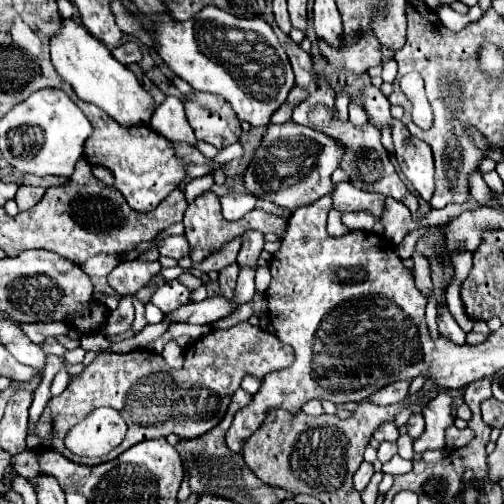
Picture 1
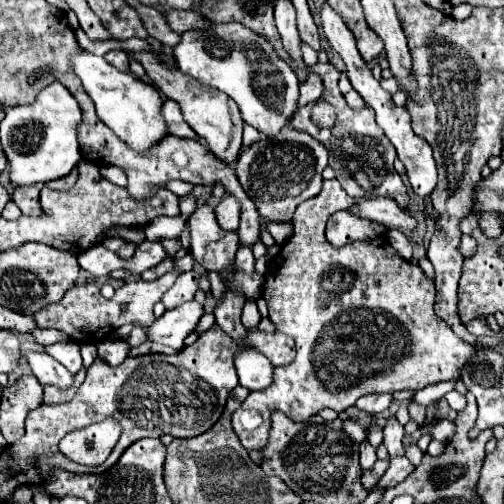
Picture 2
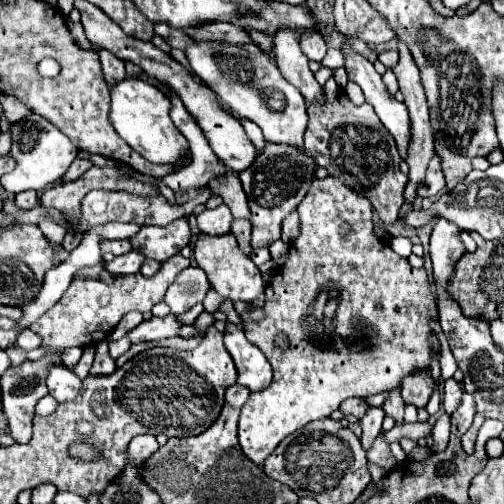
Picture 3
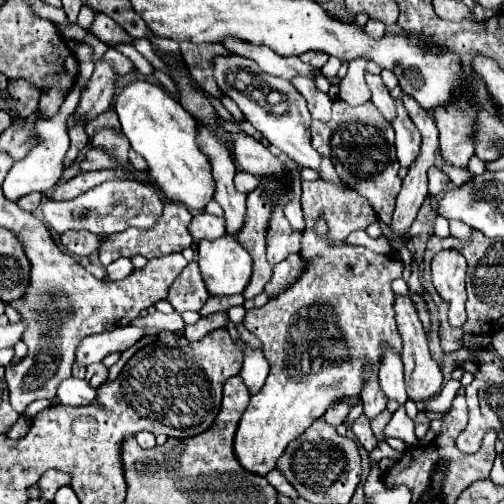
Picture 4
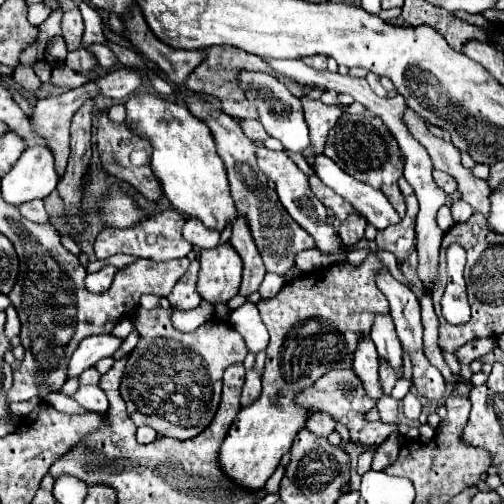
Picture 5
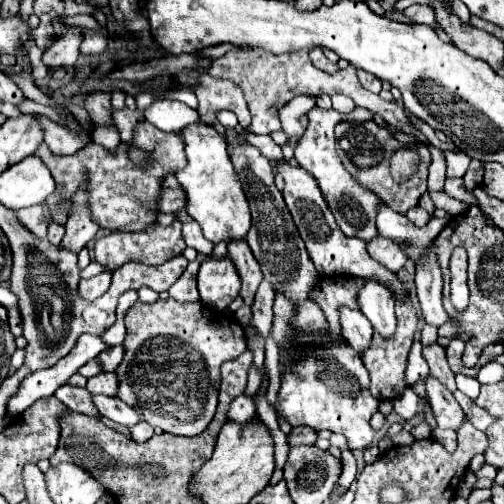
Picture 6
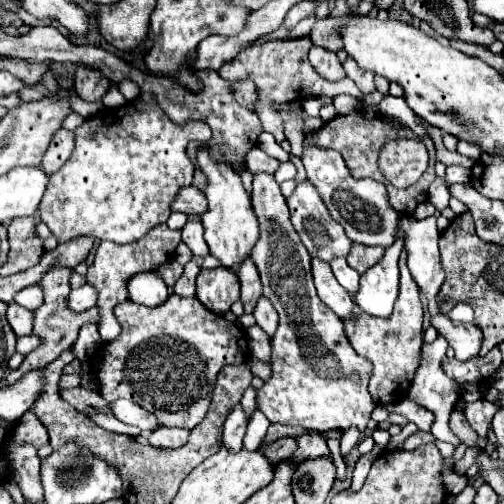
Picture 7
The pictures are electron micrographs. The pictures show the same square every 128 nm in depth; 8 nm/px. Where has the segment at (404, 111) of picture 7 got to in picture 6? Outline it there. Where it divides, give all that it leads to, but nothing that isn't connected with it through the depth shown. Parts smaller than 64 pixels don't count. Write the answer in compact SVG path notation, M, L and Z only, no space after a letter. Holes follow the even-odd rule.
M444 150L444 158L446 158L446 176L448 178L462 178L466 174L468 164L470 164L468 154Z

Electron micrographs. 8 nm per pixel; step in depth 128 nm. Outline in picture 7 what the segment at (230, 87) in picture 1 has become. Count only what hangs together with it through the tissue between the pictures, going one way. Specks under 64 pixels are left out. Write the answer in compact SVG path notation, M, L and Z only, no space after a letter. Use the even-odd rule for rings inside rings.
M327 96L310 97L303 101L303 110L309 116L318 117L321 107L332 102L333 98ZM402 216L400 224L398 224L398 236L400 234L408 234L404 248L408 250L408 270L414 278L414 282L418 284L420 292L426 296L428 300L428 311L431 315L440 313L439 305L436 302L436 294L440 292L442 284L444 284L444 268L440 264L440 256L438 256L438 240L440 233L437 228L437 219L434 216L424 218L424 220L416 220L416 218L408 218Z

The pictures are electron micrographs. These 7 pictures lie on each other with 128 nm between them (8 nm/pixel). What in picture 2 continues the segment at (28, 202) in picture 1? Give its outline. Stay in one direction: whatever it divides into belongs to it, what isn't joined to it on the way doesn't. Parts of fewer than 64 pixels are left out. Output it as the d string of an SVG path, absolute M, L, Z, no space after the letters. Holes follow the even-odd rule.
M20 186L14 190L12 200L18 204L22 214L40 216L40 186Z

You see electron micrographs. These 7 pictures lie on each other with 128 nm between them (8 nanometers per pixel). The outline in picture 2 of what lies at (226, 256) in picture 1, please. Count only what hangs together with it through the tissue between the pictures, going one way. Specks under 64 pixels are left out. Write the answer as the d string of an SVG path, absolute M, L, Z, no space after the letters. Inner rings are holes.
M186 254L184 258L174 260L174 268L170 272L166 272L162 278L154 280L154 282L146 282L146 280L136 280L136 282L124 282L116 294L112 298L104 298L100 294L100 288L94 284L84 284L84 286L72 286L66 294L64 300L60 300L60 304L48 304L48 308L42 308L40 312L36 312L34 320L38 328L56 328L64 334L68 334L70 338L74 338L76 342L100 342L110 338L110 334L124 326L124 324L140 324L140 326L150 326L156 318L152 314L154 304L162 298L162 294L174 284L174 280L178 278L178 274L188 272L194 268L194 260L190 254Z

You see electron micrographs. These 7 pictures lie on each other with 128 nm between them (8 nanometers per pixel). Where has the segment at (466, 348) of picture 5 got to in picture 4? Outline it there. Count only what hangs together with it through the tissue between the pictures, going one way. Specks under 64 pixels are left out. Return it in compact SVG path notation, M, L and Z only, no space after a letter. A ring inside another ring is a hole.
M449 380L442 388L438 396L426 402L426 411L432 411L445 415L446 412L450 410L452 400L456 396L460 387L461 383L459 380Z

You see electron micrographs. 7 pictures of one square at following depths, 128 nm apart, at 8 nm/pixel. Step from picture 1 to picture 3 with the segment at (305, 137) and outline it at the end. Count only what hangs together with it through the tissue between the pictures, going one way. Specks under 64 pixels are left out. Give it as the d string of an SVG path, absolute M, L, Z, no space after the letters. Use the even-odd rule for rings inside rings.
M268 144L252 162L250 168L240 172L240 180L244 184L244 192L250 206L250 222L252 222L252 248L270 246L280 238L282 220L296 210L300 200L306 196L312 180L314 180L316 164L314 160L298 148L284 144Z

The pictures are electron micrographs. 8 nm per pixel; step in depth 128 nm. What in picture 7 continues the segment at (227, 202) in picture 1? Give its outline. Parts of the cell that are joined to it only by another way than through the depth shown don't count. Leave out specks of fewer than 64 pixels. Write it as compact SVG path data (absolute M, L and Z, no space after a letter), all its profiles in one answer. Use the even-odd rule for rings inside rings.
M192 218L192 220L188 220L188 224L182 230L182 240L188 244L188 248L192 250L194 256L204 258L204 256L208 256L208 246L206 246L202 234L204 234L204 226L200 224L198 218Z

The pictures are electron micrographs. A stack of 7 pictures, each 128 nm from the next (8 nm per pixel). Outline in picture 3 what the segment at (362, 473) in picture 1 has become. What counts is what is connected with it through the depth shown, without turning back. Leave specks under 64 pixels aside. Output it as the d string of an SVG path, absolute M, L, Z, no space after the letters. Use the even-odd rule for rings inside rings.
M370 406L368 412L364 414L364 418L360 418L360 426L362 426L362 446L364 450L370 450L372 442L376 440L380 428L382 428L382 418L384 418L384 410Z

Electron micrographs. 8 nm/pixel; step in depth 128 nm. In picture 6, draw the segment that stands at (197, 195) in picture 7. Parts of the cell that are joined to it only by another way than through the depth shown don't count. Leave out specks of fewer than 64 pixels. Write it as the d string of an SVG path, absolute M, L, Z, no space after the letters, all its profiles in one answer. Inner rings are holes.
M168 176L164 180L164 194L160 198L160 212L180 212L186 204L184 188L180 188L180 182L174 176Z

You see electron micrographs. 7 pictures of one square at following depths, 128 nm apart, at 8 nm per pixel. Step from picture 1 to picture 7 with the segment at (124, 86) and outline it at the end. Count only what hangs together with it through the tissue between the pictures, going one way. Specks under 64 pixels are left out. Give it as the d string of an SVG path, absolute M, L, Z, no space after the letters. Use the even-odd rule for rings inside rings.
M202 148L198 152L198 164L200 164L202 172L208 176L208 186L204 190L204 194L208 198L208 212L200 216L200 220L206 228L204 240L210 248L210 254L214 258L218 258L224 268L236 268L238 264L242 264L250 256L250 252L260 236L258 220L256 220L256 214L252 212L250 196L246 194L242 180L232 170L232 166L214 162L210 158L208 148Z

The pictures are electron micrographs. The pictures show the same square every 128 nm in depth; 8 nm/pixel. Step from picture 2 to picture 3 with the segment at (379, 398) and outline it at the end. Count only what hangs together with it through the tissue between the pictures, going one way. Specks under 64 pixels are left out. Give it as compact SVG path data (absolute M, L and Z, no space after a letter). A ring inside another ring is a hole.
M348 398L348 400L344 400L344 404L340 404L338 412L342 412L344 416L350 414L350 416L362 418L364 412L366 412L366 408L368 408L368 404L362 398Z

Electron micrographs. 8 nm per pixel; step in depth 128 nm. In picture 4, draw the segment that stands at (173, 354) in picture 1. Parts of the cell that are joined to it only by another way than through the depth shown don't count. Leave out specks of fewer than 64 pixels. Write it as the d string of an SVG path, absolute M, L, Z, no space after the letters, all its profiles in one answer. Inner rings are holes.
M124 326L110 332L100 332L96 336L88 336L76 348L76 362L82 366L90 366L94 362L102 362L112 352L124 352L132 344L136 344L144 336L144 328Z

